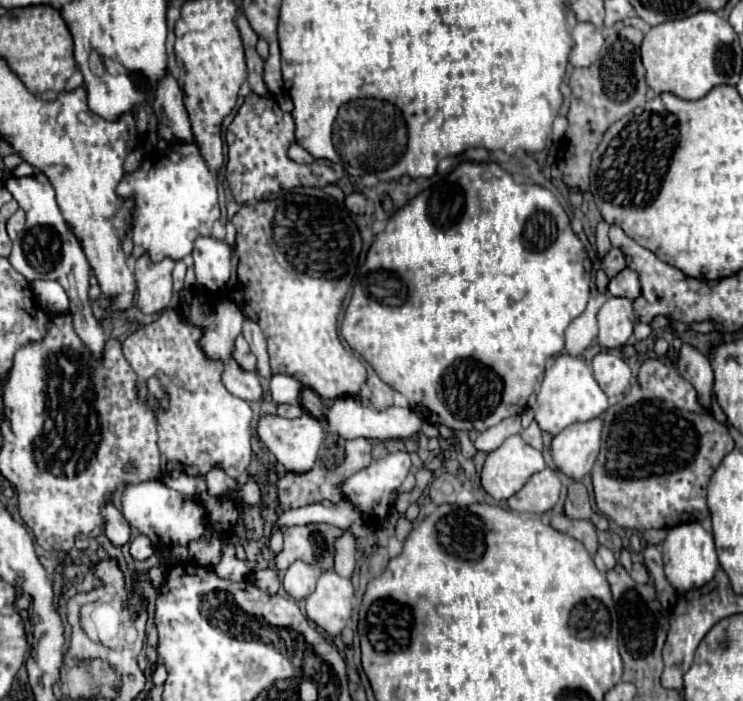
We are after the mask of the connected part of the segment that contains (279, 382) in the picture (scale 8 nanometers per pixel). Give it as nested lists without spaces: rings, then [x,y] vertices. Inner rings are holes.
[[[274,375],[270,379],[270,393],[272,393],[272,399],[276,403],[298,405],[300,403],[300,391],[302,391],[302,385],[294,377]]]

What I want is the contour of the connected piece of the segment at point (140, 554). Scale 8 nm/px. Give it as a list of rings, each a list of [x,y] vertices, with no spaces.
[[[138,535],[138,537],[132,539],[132,543],[130,543],[130,553],[132,553],[132,557],[138,559],[138,561],[148,559],[148,557],[154,553],[152,541],[150,541],[146,535]]]

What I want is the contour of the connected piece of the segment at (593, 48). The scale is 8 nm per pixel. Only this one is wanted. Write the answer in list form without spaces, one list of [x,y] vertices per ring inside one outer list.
[[[576,23],[572,29],[574,49],[570,51],[572,67],[588,67],[596,61],[600,47],[604,45],[602,33],[592,23]]]

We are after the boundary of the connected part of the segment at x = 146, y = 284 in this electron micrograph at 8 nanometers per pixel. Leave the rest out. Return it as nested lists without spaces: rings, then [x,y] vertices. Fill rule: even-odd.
[[[148,253],[140,255],[134,263],[134,275],[138,283],[138,309],[146,315],[160,313],[170,307],[172,299],[172,259],[152,261]]]

